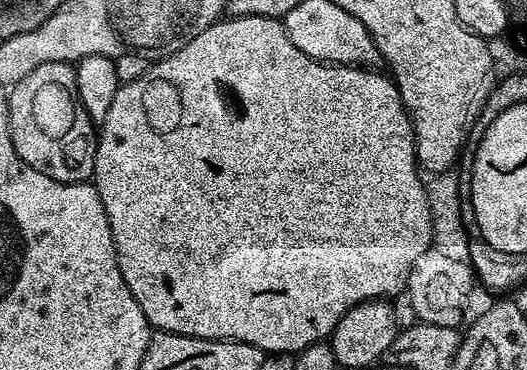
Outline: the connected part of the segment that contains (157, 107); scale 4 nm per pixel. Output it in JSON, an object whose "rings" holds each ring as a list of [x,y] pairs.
{"rings":[[[230,16],[215,20],[208,30],[196,34],[188,46],[176,50],[170,56],[161,57],[157,62],[151,63],[149,70],[136,81],[122,84],[118,89],[116,98],[112,98],[112,106],[108,114],[100,122],[100,131],[97,133],[98,149],[94,152],[94,174],[92,183],[100,194],[100,202],[104,202],[104,210],[108,214],[108,226],[112,230],[114,245],[118,251],[118,265],[120,274],[124,274],[124,282],[128,282],[128,290],[132,290],[132,298],[144,310],[146,320],[151,329],[160,332],[171,332],[181,336],[195,336],[205,340],[235,340],[241,344],[251,344],[267,352],[300,353],[308,346],[321,344],[334,332],[334,327],[358,304],[365,300],[381,300],[394,298],[397,292],[401,293],[409,280],[412,266],[416,258],[432,247],[434,238],[433,214],[429,210],[429,198],[426,196],[426,184],[417,156],[414,154],[414,127],[410,116],[406,112],[404,102],[400,98],[400,90],[395,86],[393,79],[385,71],[371,70],[357,66],[343,66],[341,64],[324,64],[321,60],[308,58],[296,46],[292,46],[292,38],[288,38],[286,26],[282,20],[273,20],[263,16]]]}

